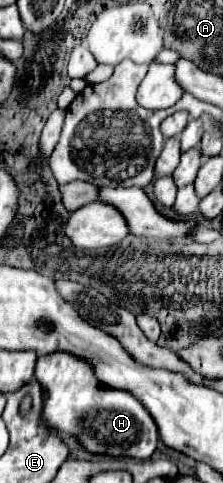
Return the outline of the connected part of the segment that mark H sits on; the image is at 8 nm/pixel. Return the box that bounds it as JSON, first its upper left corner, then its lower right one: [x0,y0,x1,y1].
[35,352,159,460]

